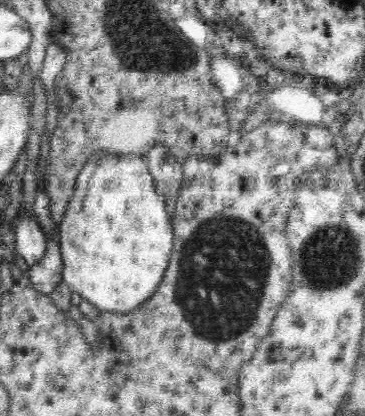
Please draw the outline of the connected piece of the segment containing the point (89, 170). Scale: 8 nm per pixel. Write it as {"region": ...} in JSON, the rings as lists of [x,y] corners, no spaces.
{"region":[[[99,151],[79,172],[76,190],[57,228],[63,261],[62,281],[75,297],[85,298],[98,310],[127,314],[143,306],[161,285],[173,250],[173,227],[166,200],[155,191],[155,180],[148,165],[138,156]]]}

